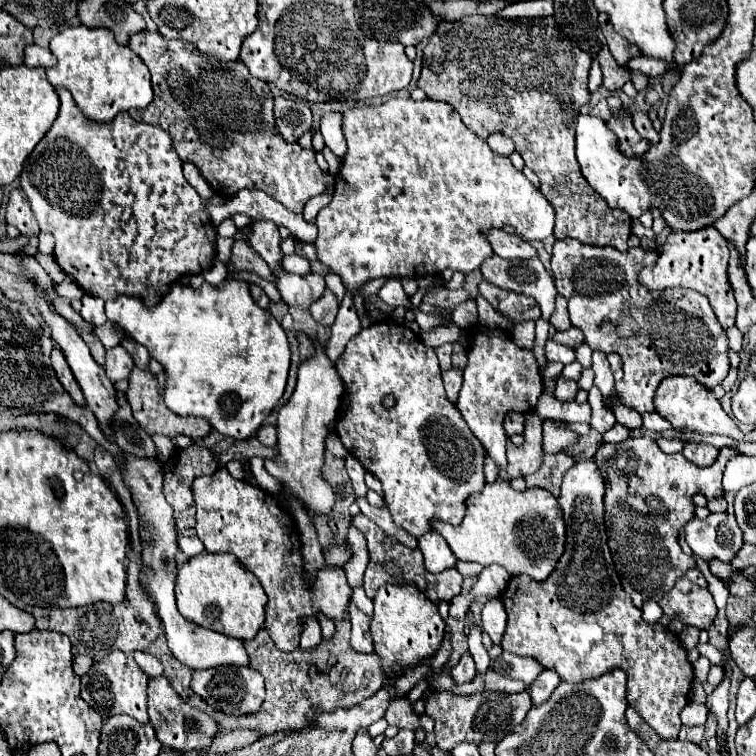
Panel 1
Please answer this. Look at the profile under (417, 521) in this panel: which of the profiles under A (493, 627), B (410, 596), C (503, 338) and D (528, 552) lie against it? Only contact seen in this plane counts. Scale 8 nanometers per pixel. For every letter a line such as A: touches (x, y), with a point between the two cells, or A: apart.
A: apart
B: apart
C: touches (470, 429)
D: touches (464, 513)

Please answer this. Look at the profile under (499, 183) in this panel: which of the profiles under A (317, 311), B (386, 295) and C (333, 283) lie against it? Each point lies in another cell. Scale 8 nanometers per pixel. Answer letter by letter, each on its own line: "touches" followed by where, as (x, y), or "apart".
A: touches (337, 313)
B: touches (395, 278)
C: touches (342, 283)

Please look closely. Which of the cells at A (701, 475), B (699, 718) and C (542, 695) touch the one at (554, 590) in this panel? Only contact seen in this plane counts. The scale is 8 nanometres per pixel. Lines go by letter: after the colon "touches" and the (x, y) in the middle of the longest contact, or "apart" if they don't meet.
A: touches (607, 537)
B: touches (680, 712)
C: touches (554, 671)

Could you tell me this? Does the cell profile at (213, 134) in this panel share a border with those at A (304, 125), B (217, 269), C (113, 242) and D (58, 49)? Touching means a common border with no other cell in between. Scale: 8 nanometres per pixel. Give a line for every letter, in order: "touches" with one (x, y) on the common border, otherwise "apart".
A: touches (277, 128)
B: apart
C: touches (162, 130)
D: touches (149, 73)

